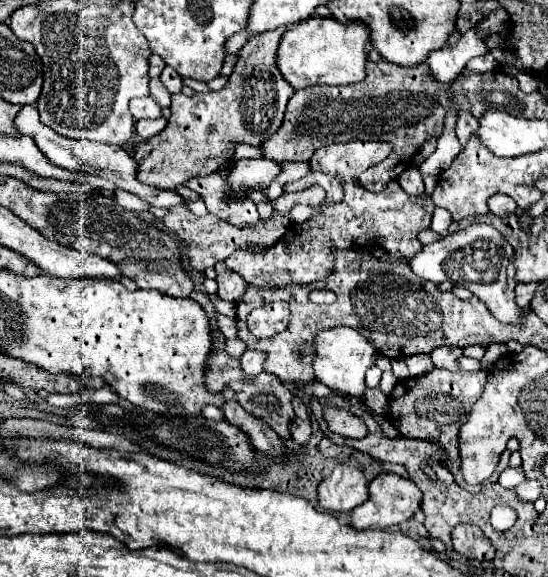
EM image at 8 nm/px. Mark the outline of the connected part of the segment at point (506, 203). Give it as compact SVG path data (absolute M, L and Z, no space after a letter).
M493 195L493 197L489 199L489 209L491 209L493 215L505 217L505 215L515 213L517 205L515 205L515 201L513 201L509 195Z

